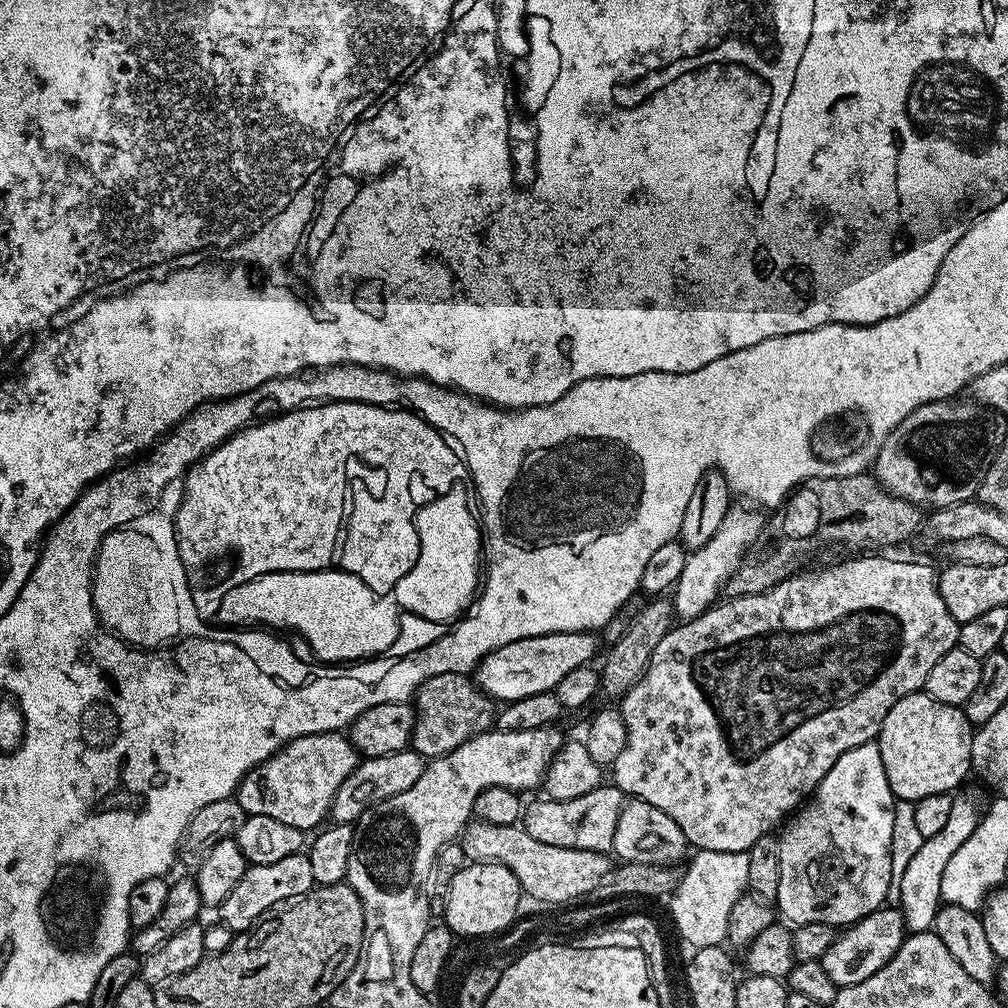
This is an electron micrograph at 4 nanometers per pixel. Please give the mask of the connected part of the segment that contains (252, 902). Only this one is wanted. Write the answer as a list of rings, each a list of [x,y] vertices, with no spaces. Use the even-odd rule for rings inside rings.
[[[304,854],[287,856],[281,858],[279,862],[251,865],[242,874],[238,886],[234,886],[234,890],[230,890],[230,894],[226,894],[226,898],[220,904],[219,923],[230,929],[233,934],[247,932],[265,914],[271,913],[285,902],[295,900],[297,896],[311,892],[315,884],[316,879],[310,870],[310,862]]]

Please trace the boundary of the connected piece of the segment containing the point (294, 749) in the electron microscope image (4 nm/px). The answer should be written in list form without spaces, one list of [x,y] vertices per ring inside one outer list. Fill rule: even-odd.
[[[343,731],[306,734],[247,772],[234,799],[247,815],[274,818],[301,830],[316,830],[329,819],[338,788],[350,778],[357,763],[356,747]]]

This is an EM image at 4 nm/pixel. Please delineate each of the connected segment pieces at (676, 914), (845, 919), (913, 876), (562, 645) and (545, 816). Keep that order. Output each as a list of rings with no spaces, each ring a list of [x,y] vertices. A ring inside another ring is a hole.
[[[695,851],[677,888],[669,897],[670,914],[677,932],[693,949],[721,945],[727,941],[730,910],[745,893],[750,860],[746,852]]]
[[[879,743],[854,746],[854,750],[846,750],[842,758],[834,762],[811,799],[783,825],[778,836],[782,878],[778,878],[778,894],[774,904],[779,915],[781,912],[785,916],[785,921],[793,920],[796,926],[818,922],[851,926],[884,904],[891,882],[893,803],[894,797],[882,766]]]
[[[965,782],[952,792],[950,822],[946,822],[942,834],[922,842],[918,854],[915,854],[914,858],[911,859],[905,874],[902,875],[899,907],[904,914],[904,927],[909,933],[933,931],[936,915],[942,906],[940,898],[942,894],[942,874],[946,871],[946,865],[950,863],[950,857],[958,850],[958,846],[962,846],[962,842],[966,842],[966,838],[970,838],[970,834],[974,834],[974,830],[978,830],[980,817],[985,816],[988,812],[989,789],[983,783],[972,783]]]
[[[555,632],[554,634],[542,634],[530,638],[518,638],[518,642],[506,642],[498,650],[486,654],[474,669],[474,679],[477,686],[482,689],[493,701],[507,702],[518,698],[530,698],[530,694],[542,694],[551,692],[570,674],[570,670],[578,670],[583,664],[591,665],[596,656],[596,640],[592,632]]]
[[[611,782],[601,783],[599,788],[590,790],[590,794],[582,794],[582,798],[570,798],[566,802],[539,798],[522,812],[522,826],[538,842],[546,842],[546,846],[562,846],[578,850],[594,850],[605,854],[612,852],[614,830],[618,826],[618,814],[624,809],[626,797],[624,791]]]

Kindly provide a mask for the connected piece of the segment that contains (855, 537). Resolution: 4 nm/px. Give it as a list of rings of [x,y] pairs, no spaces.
[[[867,471],[853,476],[814,476],[799,485],[792,495],[765,519],[760,530],[760,539],[752,545],[739,570],[728,579],[727,591],[730,590],[732,596],[765,592],[767,588],[773,588],[774,585],[787,580],[797,571],[796,563],[806,559],[811,552],[816,552],[819,548],[832,548],[835,544],[841,544],[844,548],[860,548],[856,550],[878,550],[882,544],[900,544],[903,540],[910,539],[919,528],[921,531],[925,520],[925,513],[917,504],[906,502],[906,498],[890,495],[875,475]]]

